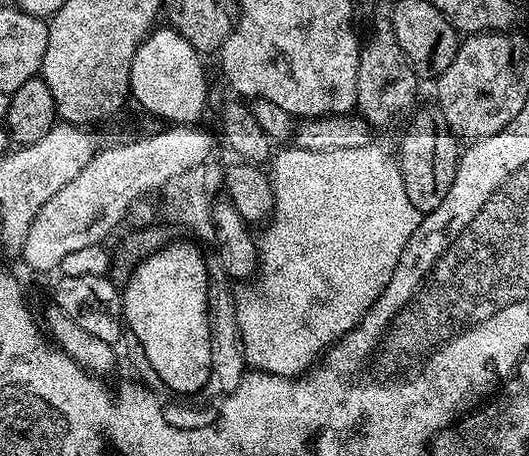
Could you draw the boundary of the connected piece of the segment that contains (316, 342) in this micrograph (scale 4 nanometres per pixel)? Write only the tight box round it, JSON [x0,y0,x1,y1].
[234,141,421,377]

